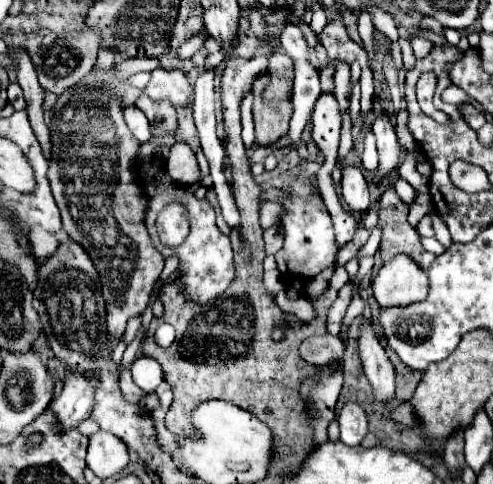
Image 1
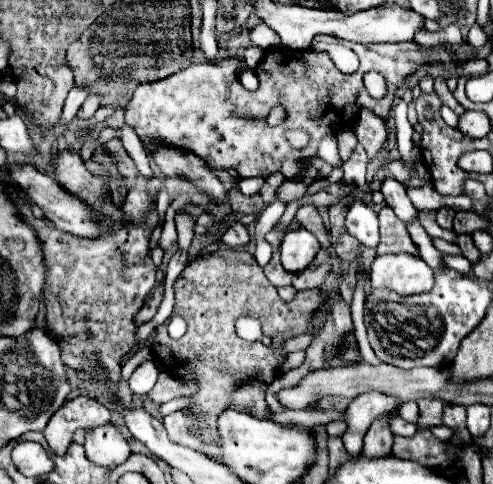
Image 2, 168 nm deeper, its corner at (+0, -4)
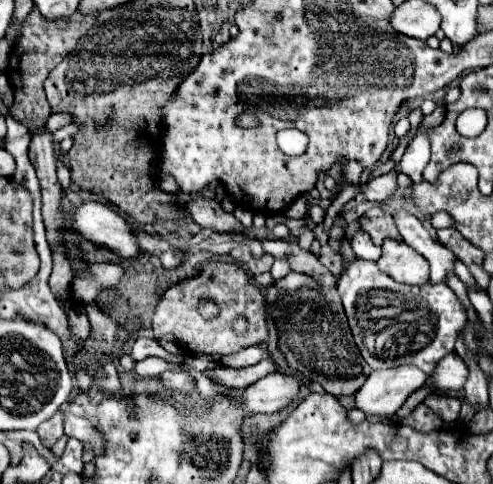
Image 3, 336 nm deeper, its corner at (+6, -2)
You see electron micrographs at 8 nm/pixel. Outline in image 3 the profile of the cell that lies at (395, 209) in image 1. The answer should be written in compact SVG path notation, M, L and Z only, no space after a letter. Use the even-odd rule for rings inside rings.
M373 206L371 210L367 210L361 218L359 218L359 228L369 232L373 244L381 244L385 238L401 238L397 226L395 226L395 220L391 214L387 214L385 210L381 210L379 206Z

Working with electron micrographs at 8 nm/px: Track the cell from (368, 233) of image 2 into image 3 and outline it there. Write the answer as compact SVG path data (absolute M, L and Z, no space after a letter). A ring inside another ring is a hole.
M357 230L357 234L353 236L351 240L351 246L353 246L353 252L357 258L363 258L363 260L377 260L381 256L381 248L375 246L369 238L369 234L365 234L363 230Z

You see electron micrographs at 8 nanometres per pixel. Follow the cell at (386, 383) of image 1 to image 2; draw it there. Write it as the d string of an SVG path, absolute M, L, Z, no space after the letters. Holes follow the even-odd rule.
M391 414L381 416L379 420L375 420L369 428L369 432L365 434L365 444L363 444L363 454L373 458L373 456L385 456L391 454L391 446L393 446L393 432L389 428L389 420Z

